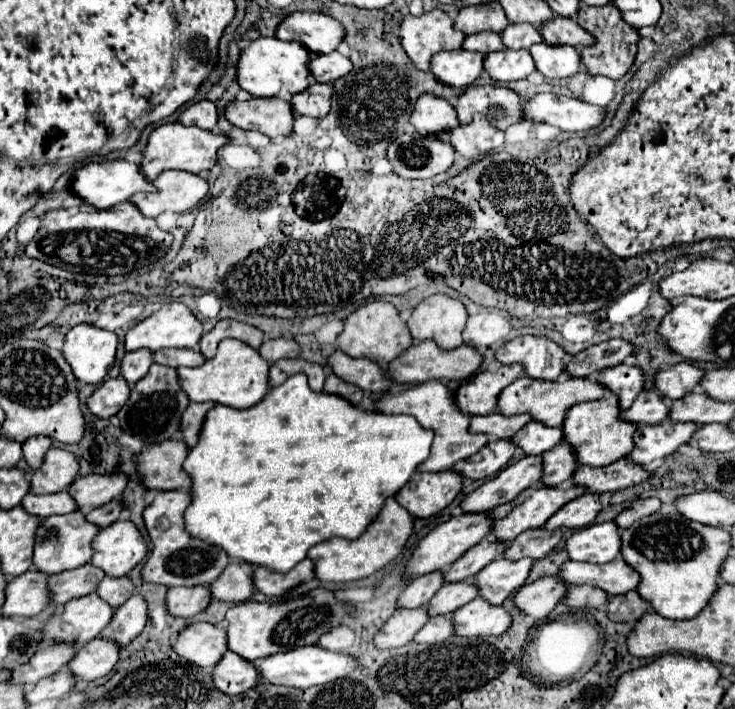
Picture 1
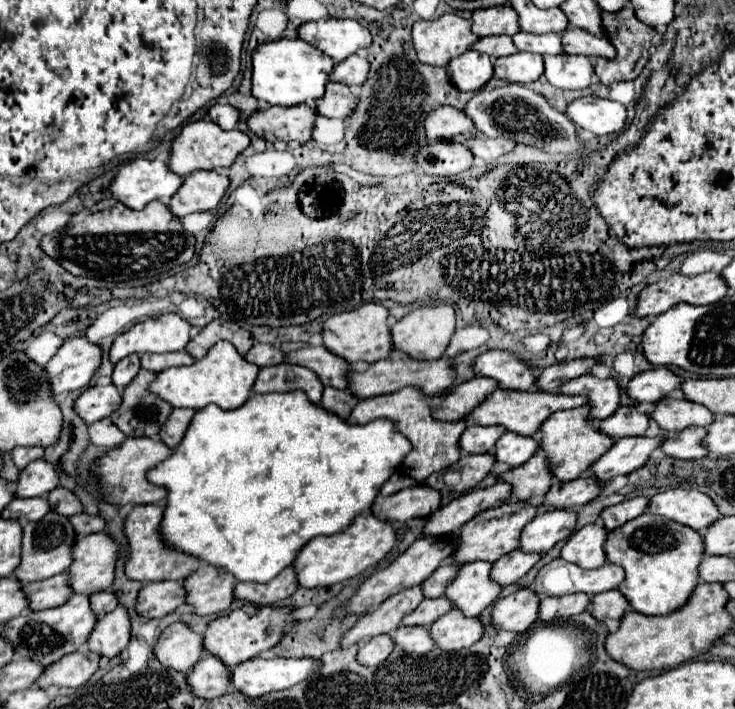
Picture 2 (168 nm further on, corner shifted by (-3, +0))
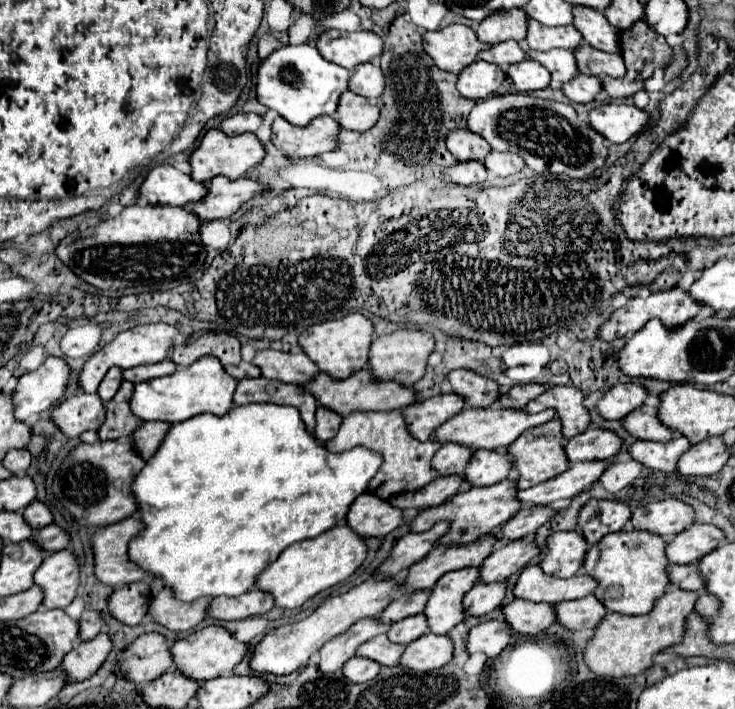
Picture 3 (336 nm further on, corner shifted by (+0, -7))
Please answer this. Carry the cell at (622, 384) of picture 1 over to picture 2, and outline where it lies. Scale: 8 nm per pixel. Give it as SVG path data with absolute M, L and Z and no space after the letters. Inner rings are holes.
M582 375L578 379L572 379L560 391L566 395L588 395L592 407L590 415L596 421L610 417L620 407L620 395L622 395L618 379L614 377L598 379L596 375Z

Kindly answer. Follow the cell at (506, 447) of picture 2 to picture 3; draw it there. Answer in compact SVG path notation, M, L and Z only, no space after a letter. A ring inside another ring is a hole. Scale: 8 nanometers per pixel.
M475 450L465 466L463 480L471 486L489 486L493 482L505 480L509 474L509 460L505 460L503 450Z

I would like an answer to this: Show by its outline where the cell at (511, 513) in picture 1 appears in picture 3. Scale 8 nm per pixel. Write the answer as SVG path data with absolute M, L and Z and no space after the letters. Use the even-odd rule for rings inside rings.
M489 534L469 546L433 548L423 560L409 566L409 570L403 574L401 588L405 592L429 590L437 582L437 576L443 576L445 572L449 572L453 568L465 568L465 566L479 568L483 564L485 556L489 556L489 550L493 550L495 542L497 542L497 538L493 534Z

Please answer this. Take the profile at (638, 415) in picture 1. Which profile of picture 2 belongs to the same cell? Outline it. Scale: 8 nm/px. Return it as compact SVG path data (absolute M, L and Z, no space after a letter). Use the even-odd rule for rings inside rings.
M624 405L612 417L604 419L600 423L600 429L612 439L620 439L626 435L644 435L648 423L650 423L648 413L640 413L636 405Z

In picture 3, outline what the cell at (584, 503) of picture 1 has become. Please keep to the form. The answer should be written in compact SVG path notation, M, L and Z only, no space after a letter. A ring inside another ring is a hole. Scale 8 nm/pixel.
M531 538L517 540L517 542L507 542L505 546L503 546L503 544L497 544L497 546L493 548L493 552L485 558L483 566L479 568L479 580L477 580L477 582L487 584L487 582L505 580L505 578L509 578L511 574L515 574L515 572L519 572L521 568L525 568L527 562L533 560L533 558L537 558L537 556L539 556L539 548L535 546L535 542L533 542Z

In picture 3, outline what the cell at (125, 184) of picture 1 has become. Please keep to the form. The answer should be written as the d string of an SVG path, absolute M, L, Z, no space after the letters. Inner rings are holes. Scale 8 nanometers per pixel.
M169 164L155 166L141 184L141 196L147 196L151 204L165 206L187 206L205 198L207 192L205 182L197 182Z

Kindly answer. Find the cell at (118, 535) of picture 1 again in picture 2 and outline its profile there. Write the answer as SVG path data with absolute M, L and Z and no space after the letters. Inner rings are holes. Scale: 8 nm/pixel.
M92 533L76 539L74 563L68 569L74 593L104 591L114 581L118 543L108 533Z

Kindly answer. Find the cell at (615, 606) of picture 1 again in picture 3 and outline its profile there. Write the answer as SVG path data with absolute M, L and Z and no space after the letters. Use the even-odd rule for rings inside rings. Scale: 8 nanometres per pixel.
M593 594L569 602L553 604L553 610L555 610L555 620L569 630L595 628L599 620L605 616L605 606Z

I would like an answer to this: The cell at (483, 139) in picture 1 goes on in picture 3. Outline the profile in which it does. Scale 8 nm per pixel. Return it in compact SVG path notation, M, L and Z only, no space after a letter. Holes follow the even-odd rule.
M491 152L487 158L485 158L485 166L489 168L491 174L495 176L511 176L511 174L517 174L523 170L525 162L517 156L517 154L501 154L501 152Z

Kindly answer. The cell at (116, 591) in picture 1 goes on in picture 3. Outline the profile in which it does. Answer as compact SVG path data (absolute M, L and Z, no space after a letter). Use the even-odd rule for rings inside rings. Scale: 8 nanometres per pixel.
M83 610L81 618L79 618L79 640L93 640L99 632L101 632L103 620L97 612L93 610Z

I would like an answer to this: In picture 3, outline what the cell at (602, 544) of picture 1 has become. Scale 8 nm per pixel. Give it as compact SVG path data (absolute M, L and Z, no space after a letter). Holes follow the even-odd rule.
M575 530L553 532L551 536L547 536L547 554L539 562L539 566L549 576L575 576L581 568L585 548L585 540L581 540L581 534Z

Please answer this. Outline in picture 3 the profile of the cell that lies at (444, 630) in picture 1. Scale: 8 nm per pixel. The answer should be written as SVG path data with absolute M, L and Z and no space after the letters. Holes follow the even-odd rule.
M379 634L379 636L363 642L357 648L355 656L369 658L381 666L393 666L393 664L397 664L397 656L401 656L401 648L405 648L405 646L391 644L385 634Z

